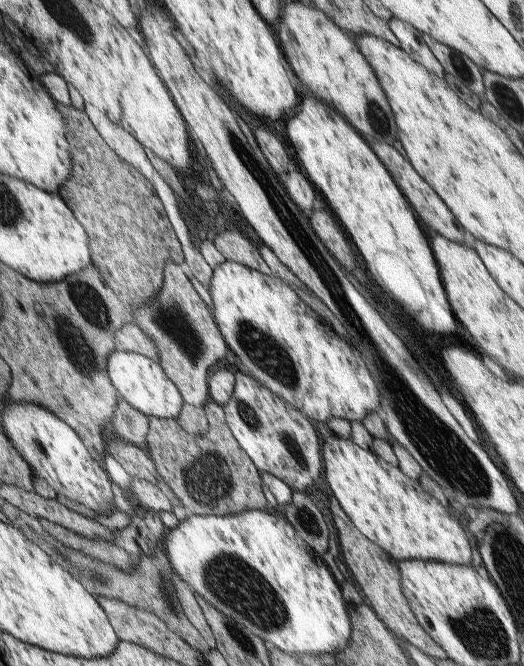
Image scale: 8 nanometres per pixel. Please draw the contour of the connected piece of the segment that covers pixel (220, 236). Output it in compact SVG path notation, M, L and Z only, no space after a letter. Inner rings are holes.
M221 230L221 232L213 234L211 242L213 242L213 246L221 252L223 260L231 260L231 262L237 262L237 264L255 268L255 270L259 270L259 272L271 274L269 268L267 268L267 264L265 264L263 258L259 256L259 250L257 250L247 238L243 238L239 232Z

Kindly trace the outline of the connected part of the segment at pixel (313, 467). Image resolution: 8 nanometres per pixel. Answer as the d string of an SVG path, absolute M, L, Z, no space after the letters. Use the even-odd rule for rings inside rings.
M235 372L233 394L225 404L221 404L221 410L227 430L257 470L265 498L271 496L269 488L261 480L265 476L273 476L287 484L293 492L301 494L313 486L313 480L317 480L321 472L321 440L317 438L309 418L241 372Z

